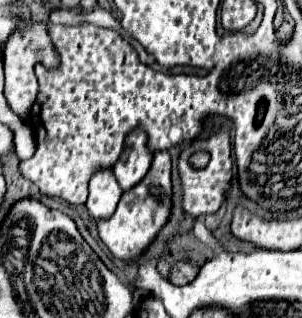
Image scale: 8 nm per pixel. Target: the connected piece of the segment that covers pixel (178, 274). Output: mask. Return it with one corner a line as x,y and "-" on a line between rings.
179,260
169,270
169,282
177,284
177,286
189,284
189,280
193,280
197,276
197,272
199,272
199,266
189,264
187,260

